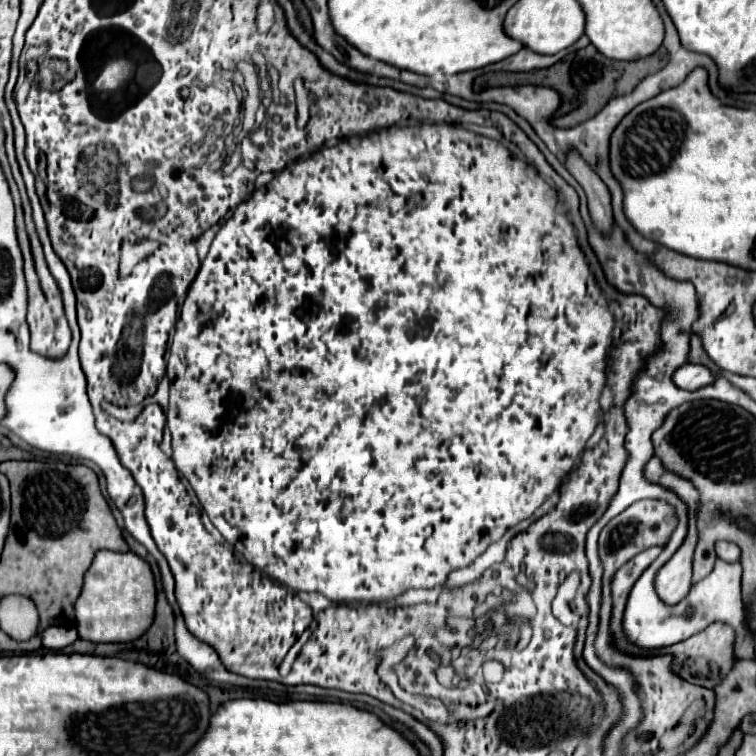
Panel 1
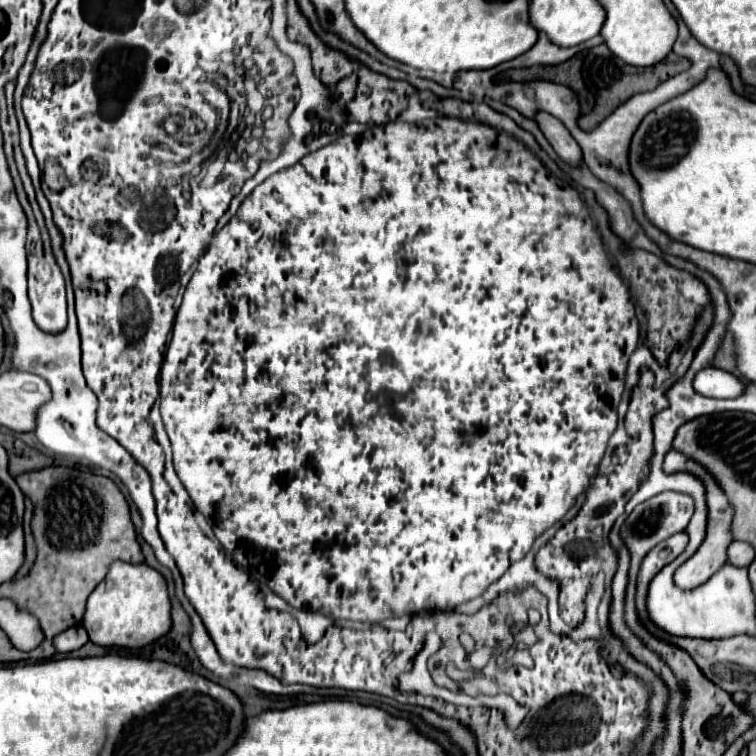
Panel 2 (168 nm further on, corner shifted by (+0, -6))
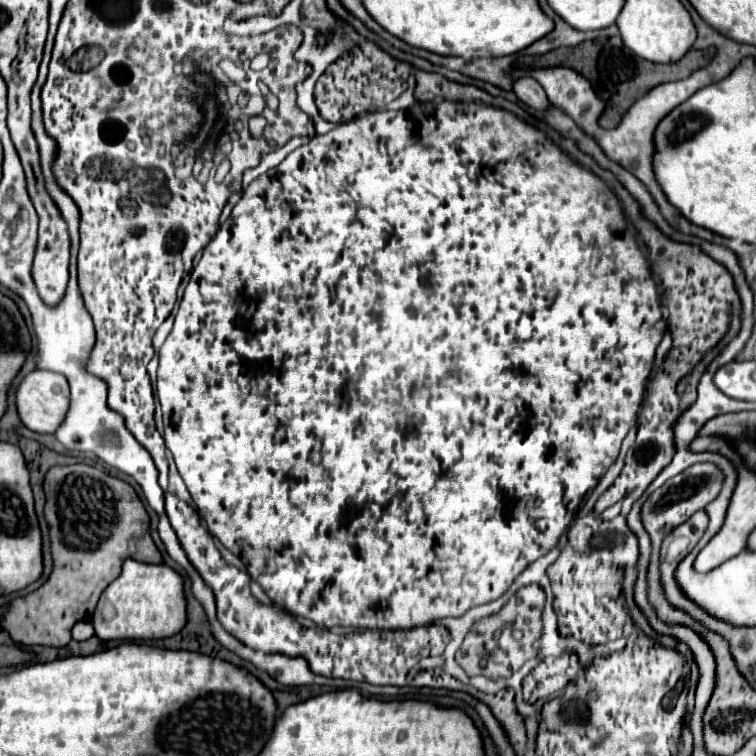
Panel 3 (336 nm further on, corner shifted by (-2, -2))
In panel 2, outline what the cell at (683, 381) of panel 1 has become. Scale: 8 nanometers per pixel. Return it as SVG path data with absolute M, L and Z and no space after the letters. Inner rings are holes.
M707 367L699 371L693 383L695 391L715 399L735 399L739 397L739 393L743 393L743 389L747 389L747 385L739 377L717 367Z

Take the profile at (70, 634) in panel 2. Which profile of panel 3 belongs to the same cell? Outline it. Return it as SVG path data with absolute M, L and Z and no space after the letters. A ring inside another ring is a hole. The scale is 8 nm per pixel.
M89 621L75 623L75 627L73 627L73 639L75 641L85 641L89 637L93 637L93 625Z

